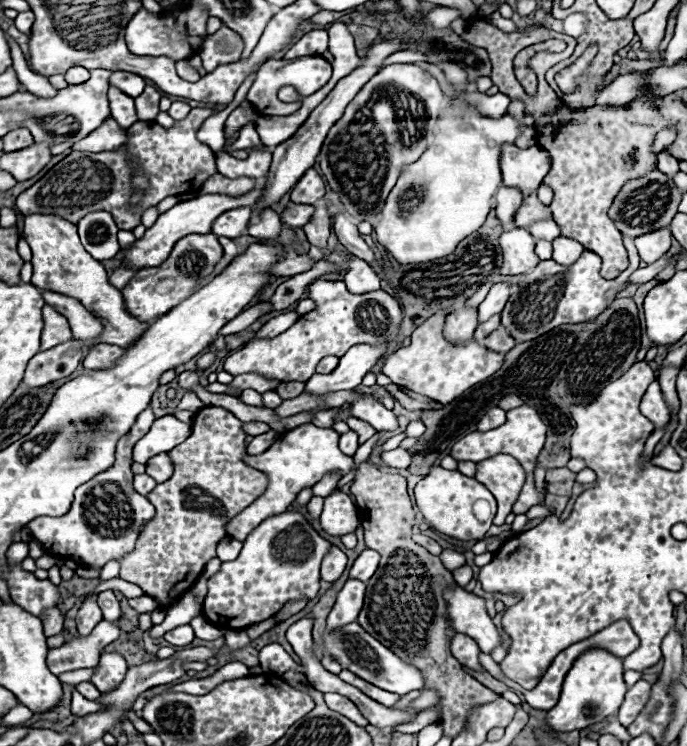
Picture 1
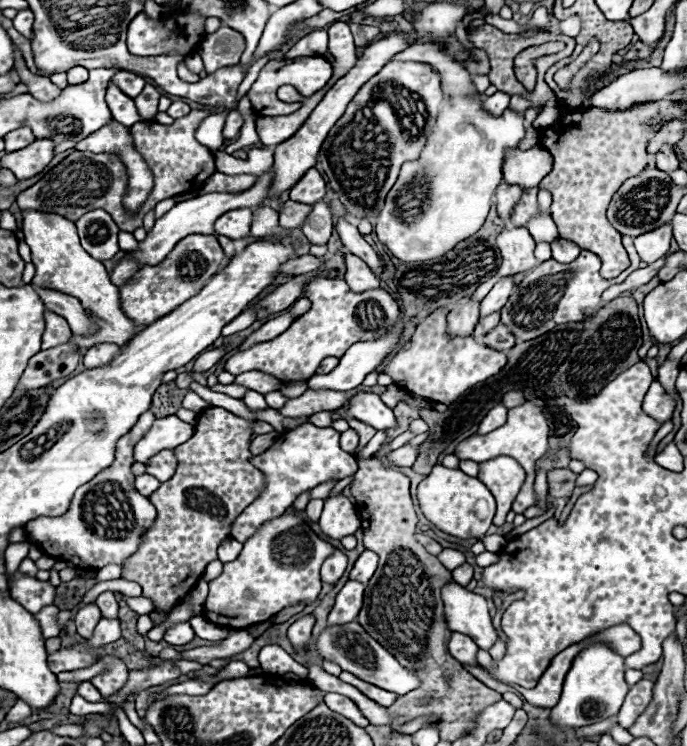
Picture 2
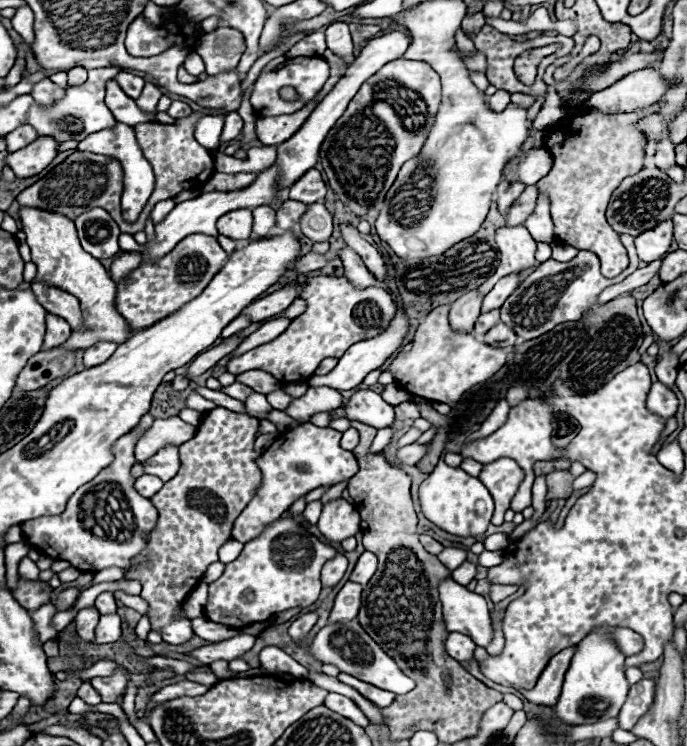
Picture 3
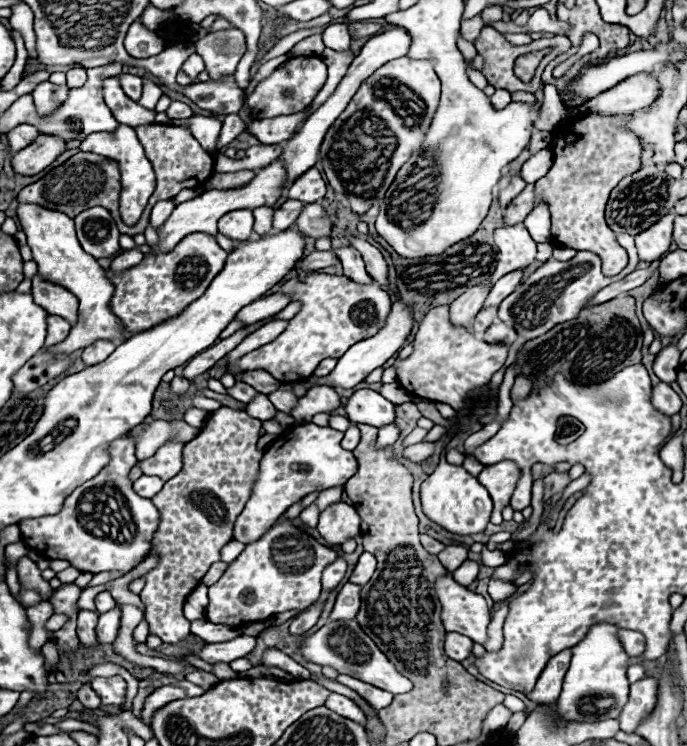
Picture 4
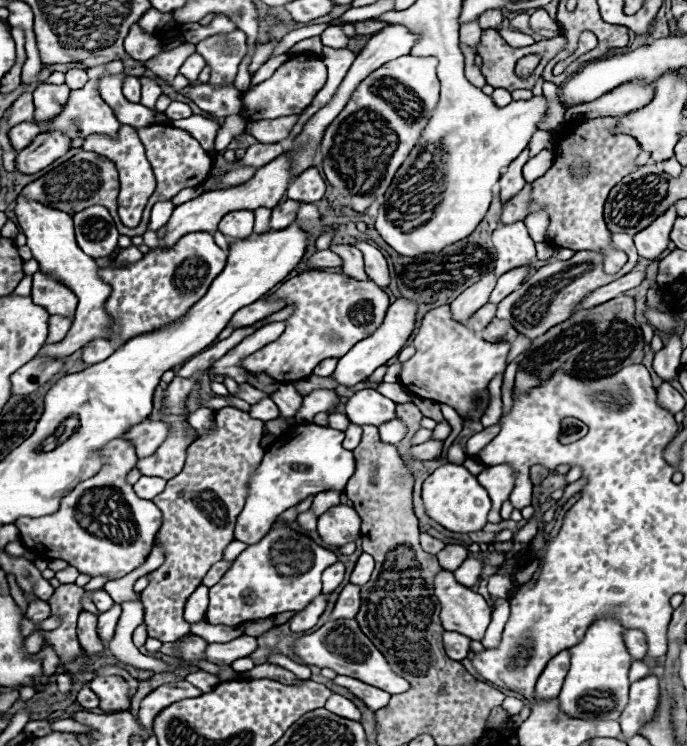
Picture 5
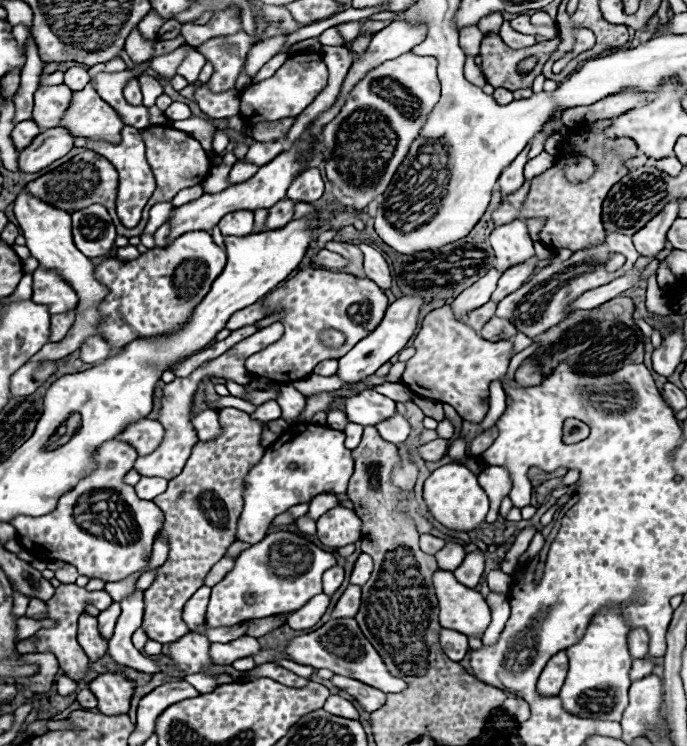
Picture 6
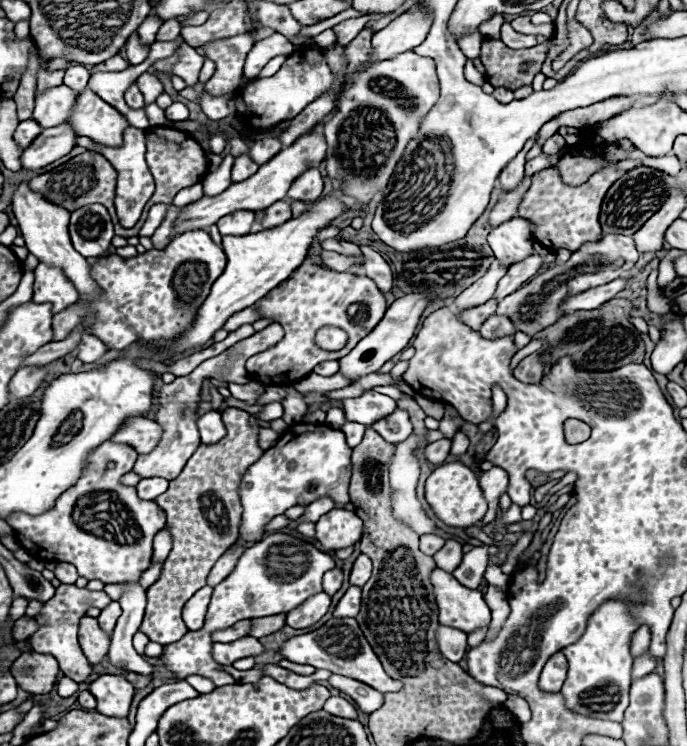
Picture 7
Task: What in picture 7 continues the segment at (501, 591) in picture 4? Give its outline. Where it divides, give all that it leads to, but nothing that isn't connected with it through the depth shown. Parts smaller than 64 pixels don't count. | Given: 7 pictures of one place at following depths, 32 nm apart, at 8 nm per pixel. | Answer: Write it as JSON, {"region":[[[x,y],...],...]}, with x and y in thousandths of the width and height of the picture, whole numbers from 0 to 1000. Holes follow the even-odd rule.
{"region":[[[719,753],[719,756],[713,756],[713,759],[707,761],[705,777],[707,777],[713,786],[725,786],[725,788],[737,791],[737,788],[739,788],[739,780],[742,780],[742,775],[739,775],[737,769],[731,769],[728,759],[731,759],[728,753]]]}

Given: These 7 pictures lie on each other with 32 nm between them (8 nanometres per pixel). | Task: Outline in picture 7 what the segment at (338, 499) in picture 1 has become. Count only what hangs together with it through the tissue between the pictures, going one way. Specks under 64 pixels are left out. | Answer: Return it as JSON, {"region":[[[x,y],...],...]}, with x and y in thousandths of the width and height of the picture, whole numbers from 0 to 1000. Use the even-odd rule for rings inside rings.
{"region":[[[486,681],[477,689],[472,689],[460,700],[460,724],[475,737],[495,737],[515,732],[527,721],[527,697],[498,681]]]}

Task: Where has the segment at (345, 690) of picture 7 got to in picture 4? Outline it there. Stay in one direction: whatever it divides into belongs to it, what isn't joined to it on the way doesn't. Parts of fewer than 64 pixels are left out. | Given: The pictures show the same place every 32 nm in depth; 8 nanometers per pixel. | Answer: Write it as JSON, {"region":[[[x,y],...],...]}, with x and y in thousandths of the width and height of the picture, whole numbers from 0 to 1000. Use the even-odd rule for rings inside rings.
{"region":[[[492,906],[489,914],[498,914],[501,920],[509,920],[515,928],[521,928],[527,936],[533,936],[533,941],[539,941],[539,946],[544,946],[544,952],[553,952],[553,949],[562,949],[568,941],[571,941],[571,930],[562,928],[562,925],[553,925],[547,920],[539,920],[527,912],[518,912],[512,906]]]}

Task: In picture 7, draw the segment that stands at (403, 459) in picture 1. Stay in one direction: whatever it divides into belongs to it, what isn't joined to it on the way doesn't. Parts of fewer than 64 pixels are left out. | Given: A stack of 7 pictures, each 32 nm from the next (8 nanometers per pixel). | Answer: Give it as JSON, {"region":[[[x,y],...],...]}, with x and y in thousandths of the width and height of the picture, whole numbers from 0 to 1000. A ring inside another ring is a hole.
{"region":[[[655,587],[635,590],[635,592],[629,592],[629,595],[623,595],[617,601],[617,611],[629,622],[643,622],[652,614],[652,609],[655,609],[655,598],[658,598],[658,590]]]}

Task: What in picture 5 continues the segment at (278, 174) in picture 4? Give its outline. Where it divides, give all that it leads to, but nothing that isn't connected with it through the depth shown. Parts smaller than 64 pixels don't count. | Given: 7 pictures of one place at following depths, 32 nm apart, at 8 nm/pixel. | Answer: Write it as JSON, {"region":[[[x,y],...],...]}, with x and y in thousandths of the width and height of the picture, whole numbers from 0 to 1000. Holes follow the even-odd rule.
{"region":[[[408,206],[405,212],[399,212],[399,217],[381,223],[381,228],[376,228],[370,233],[370,239],[364,239],[361,244],[346,247],[346,249],[335,249],[335,252],[326,252],[326,255],[314,255],[314,257],[297,257],[294,263],[271,271],[271,273],[256,276],[245,300],[242,300],[242,316],[239,316],[236,332],[253,330],[253,324],[274,311],[311,311],[320,292],[329,290],[332,284],[399,279],[405,273],[405,268],[413,265],[422,244],[425,244],[425,239],[422,239],[422,212],[416,212],[416,206]]]}

